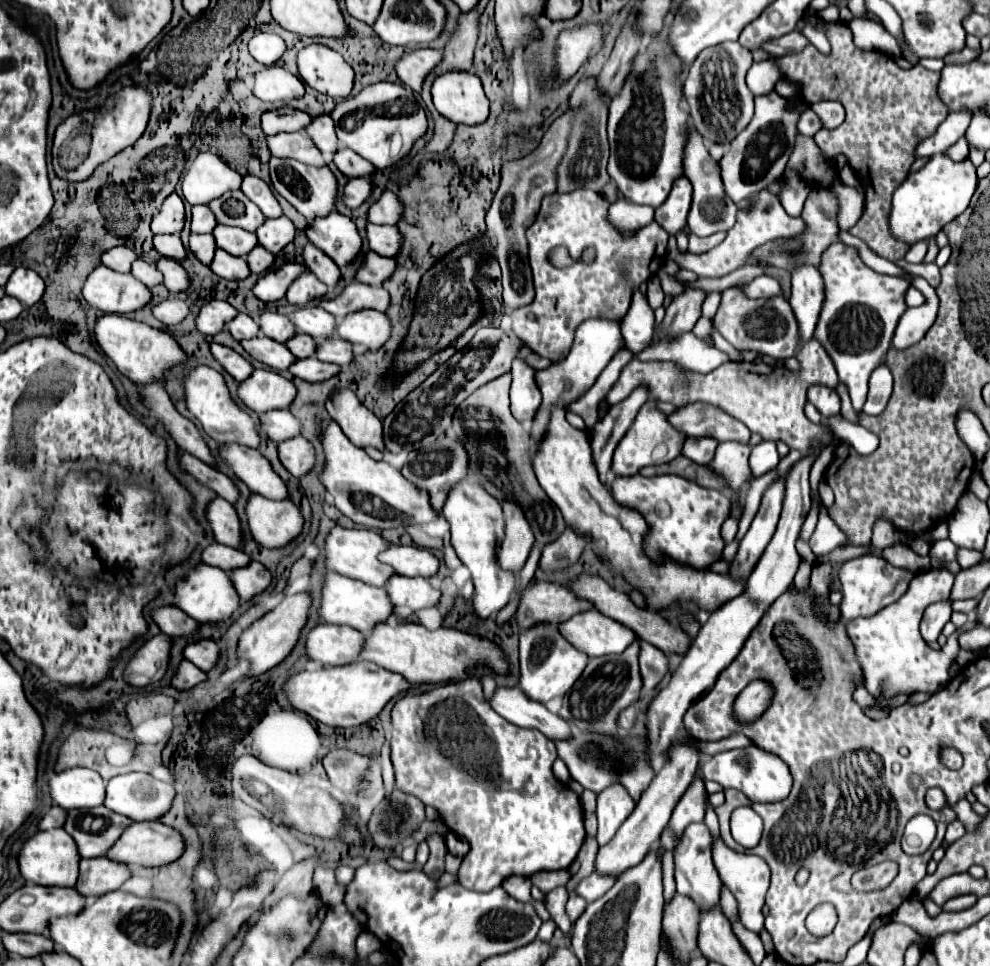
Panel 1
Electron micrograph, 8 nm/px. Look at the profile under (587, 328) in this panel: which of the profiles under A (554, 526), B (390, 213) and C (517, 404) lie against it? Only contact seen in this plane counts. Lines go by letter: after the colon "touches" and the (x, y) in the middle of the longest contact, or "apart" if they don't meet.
A: touches (531, 435)
B: apart
C: touches (541, 397)

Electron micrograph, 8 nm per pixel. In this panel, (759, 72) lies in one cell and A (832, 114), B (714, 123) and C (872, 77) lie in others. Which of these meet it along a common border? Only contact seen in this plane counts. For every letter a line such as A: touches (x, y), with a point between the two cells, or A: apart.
A: apart
B: touches (746, 82)
C: touches (777, 68)

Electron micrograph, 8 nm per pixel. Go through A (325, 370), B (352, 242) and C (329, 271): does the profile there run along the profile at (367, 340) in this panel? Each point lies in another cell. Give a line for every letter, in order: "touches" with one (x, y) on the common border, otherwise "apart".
A: apart
B: apart
C: apart

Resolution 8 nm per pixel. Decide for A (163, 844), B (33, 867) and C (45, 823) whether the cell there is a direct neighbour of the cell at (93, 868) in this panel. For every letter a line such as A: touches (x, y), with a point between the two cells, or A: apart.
A: touches (118, 861)
B: touches (77, 871)
C: apart

